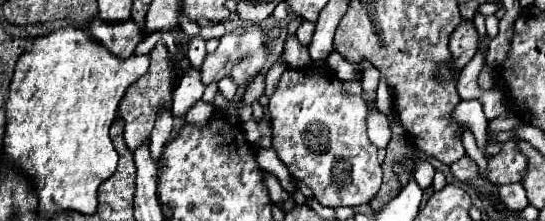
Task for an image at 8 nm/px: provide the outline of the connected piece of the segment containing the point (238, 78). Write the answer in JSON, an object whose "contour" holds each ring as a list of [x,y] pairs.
{"contour":[[[251,27],[245,31],[237,29],[233,33],[223,35],[219,47],[213,53],[205,55],[201,71],[199,71],[201,81],[203,85],[209,85],[209,83],[217,83],[221,77],[231,77],[237,85],[241,85],[253,75],[257,75],[267,59],[269,59],[269,51],[265,49],[265,33],[259,27]]]}

